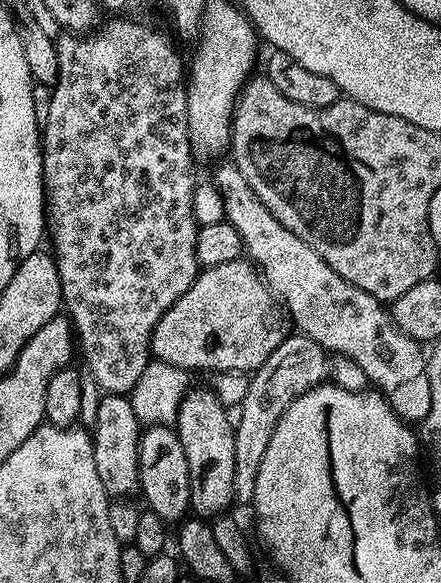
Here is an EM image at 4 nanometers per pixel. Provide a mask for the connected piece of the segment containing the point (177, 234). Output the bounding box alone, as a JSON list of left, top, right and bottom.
[40,17,200,396]

